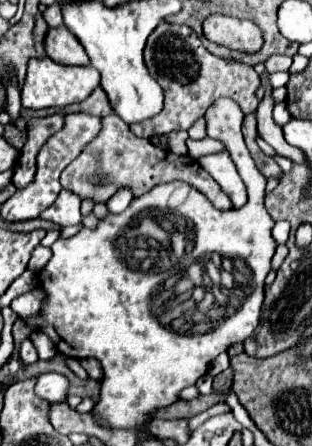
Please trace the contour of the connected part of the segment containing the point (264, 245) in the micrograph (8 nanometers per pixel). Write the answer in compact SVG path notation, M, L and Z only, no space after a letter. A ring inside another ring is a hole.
M218 98L218 102L214 102L206 110L204 118L206 118L208 136L226 144L226 148L240 172L247 193L250 194L250 200L246 202L246 206L242 206L238 210L236 208L218 210L212 206L212 202L204 194L190 188L186 182L158 184L142 198L134 198L122 214L116 214L116 216L108 214L104 220L100 220L96 230L82 228L76 236L68 238L66 242L62 242L62 238L58 238L50 246L52 248L50 262L44 266L44 270L38 276L40 288L48 294L48 300L44 302L40 314L28 318L26 322L30 326L38 328L40 332L48 334L48 338L54 342L56 350L62 356L96 358L102 364L104 378L102 378L100 402L94 406L94 412L102 418L100 422L104 422L110 428L132 428L134 430L134 426L140 426L148 420L150 412L176 402L178 392L182 388L196 384L196 380L206 374L206 370L214 362L214 358L220 352L226 352L232 344L244 342L256 330L258 320L260 320L260 308L262 308L262 300L264 300L264 278L270 272L270 260L278 246L276 240L272 238L274 220L264 208L266 178L256 168L256 164L244 144L244 138L240 132L244 114L232 98ZM154 228L166 230L166 238L158 240L158 236L152 234ZM174 230L178 230L178 234L186 234L186 242L188 242L186 250L182 250L180 256L176 256L170 246L170 234L174 234ZM212 252L216 252L220 256L228 256L228 258L242 258L248 264L248 268L252 270L252 276L250 276L250 272L246 272L248 270L246 264L238 262L238 270L236 270L236 262L230 260L228 270L220 268L220 284L218 286L216 284L206 286L204 282L200 282L200 284L194 284L196 286L194 290L186 290L186 294L166 294L164 282L170 282L172 276L182 274L192 262L196 262L198 258L210 255ZM244 276L246 278L250 276L250 286L236 290L234 288L236 284L244 284L244 280L246 280ZM234 290L238 292L238 306L222 308L220 304L224 304L224 300L228 302L236 296ZM184 314L186 314L186 326L194 324L196 334L178 334L176 330L170 330L170 326L178 326L178 328L182 326L180 322L184 322Z

